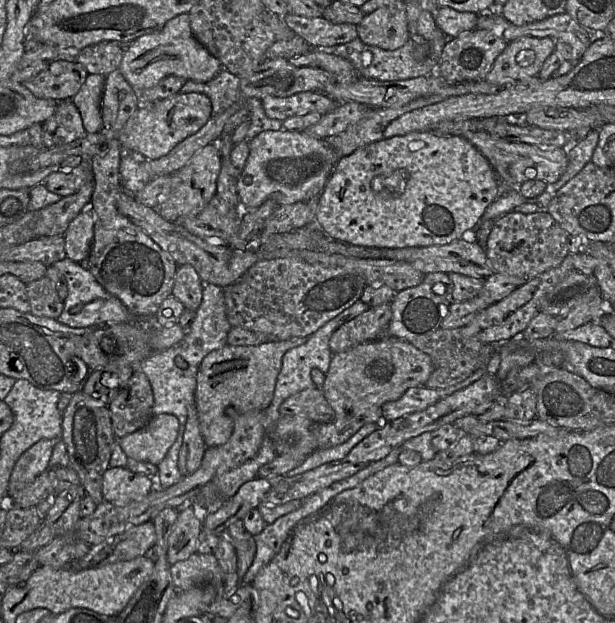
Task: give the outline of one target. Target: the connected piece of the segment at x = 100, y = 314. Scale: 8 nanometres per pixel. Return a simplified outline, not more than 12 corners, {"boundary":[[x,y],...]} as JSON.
{"boundary":[[68,257],[52,264],[68,295],[57,321],[73,328],[148,323]]}

